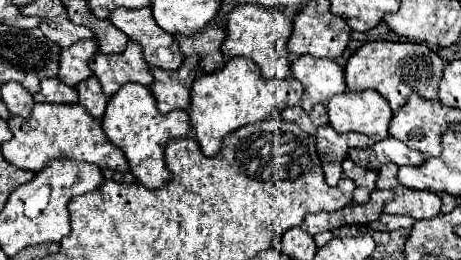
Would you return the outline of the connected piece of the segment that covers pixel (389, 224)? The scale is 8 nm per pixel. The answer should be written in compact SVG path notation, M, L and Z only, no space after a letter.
M382 213L376 221L370 221L368 227L376 229L376 231L394 231L394 229L410 229L414 225L414 219L408 215L386 215Z

